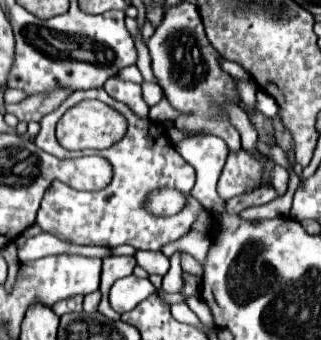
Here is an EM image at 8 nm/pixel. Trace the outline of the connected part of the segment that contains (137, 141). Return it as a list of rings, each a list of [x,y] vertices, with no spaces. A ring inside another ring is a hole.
[[[91,88],[91,90],[77,90],[73,92],[65,104],[61,104],[57,110],[53,110],[51,114],[47,114],[41,120],[41,132],[35,138],[35,144],[57,156],[57,158],[67,158],[67,154],[97,154],[105,160],[109,160],[109,164],[113,166],[113,178],[109,182],[109,186],[105,186],[103,190],[97,192],[81,192],[75,188],[69,188],[67,184],[55,180],[41,202],[41,208],[37,212],[37,224],[41,226],[43,232],[57,236],[63,242],[71,242],[71,244],[91,244],[91,246],[121,246],[121,244],[129,244],[137,250],[161,250],[161,246],[181,238],[183,234],[187,234],[193,226],[193,222],[197,220],[199,212],[203,210],[203,206],[189,196],[189,190],[195,184],[195,172],[193,168],[175,152],[175,146],[167,134],[167,128],[163,122],[153,122],[149,118],[139,118],[127,104],[121,104],[117,100],[113,100],[103,88]],[[81,100],[101,100],[109,106],[113,106],[115,110],[119,110],[127,122],[127,134],[123,140],[119,140],[115,146],[107,148],[107,150],[97,150],[97,152],[69,152],[65,150],[57,138],[55,138],[55,126],[59,122],[59,118],[77,102]],[[157,188],[177,188],[183,190],[183,194],[187,196],[187,204],[185,208],[175,214],[175,216],[151,216],[145,214],[145,196]]]

